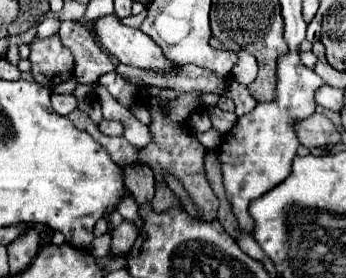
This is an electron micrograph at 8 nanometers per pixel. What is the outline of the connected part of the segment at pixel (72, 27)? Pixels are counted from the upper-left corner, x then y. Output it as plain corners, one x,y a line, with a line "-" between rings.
62,21
58,35
62,37
62,43
70,51
74,51
76,57
74,75
78,83
94,85
100,79
100,75
114,71
110,55
98,43
94,43
92,29
82,21

